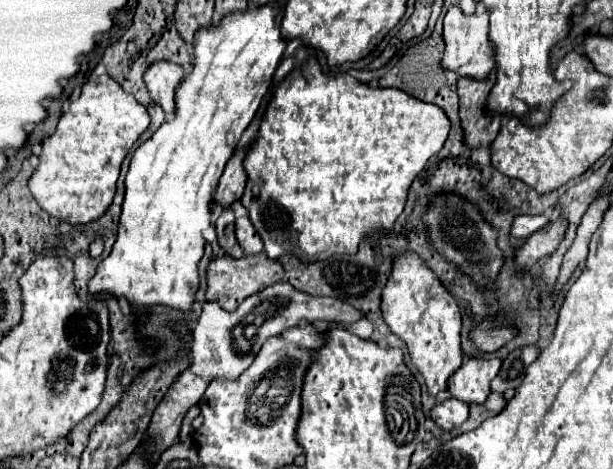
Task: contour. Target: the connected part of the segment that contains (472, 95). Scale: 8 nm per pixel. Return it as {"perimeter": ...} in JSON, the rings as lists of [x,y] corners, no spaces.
{"perimeter":[[[495,71],[487,81],[475,81],[461,77],[457,85],[459,93],[459,119],[463,129],[463,141],[471,149],[489,147],[503,123],[501,117],[485,113],[485,99],[495,83]]]}

